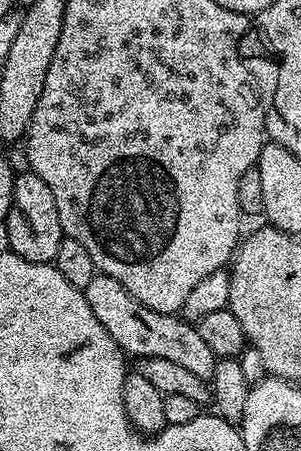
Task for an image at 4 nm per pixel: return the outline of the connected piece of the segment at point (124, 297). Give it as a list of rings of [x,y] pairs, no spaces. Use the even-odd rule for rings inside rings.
[[[96,274],[83,289],[86,297],[86,305],[90,305],[90,310],[94,312],[94,317],[102,324],[102,329],[114,337],[114,341],[120,346],[120,350],[125,356],[139,357],[140,359],[149,359],[150,357],[160,357],[162,361],[174,361],[177,365],[182,365],[190,369],[190,373],[195,373],[197,377],[211,380],[216,364],[216,355],[198,337],[195,326],[189,320],[181,317],[179,314],[167,315],[158,313],[142,301],[138,301],[127,291],[114,277],[109,275]]]

